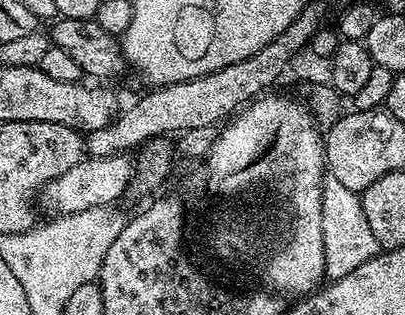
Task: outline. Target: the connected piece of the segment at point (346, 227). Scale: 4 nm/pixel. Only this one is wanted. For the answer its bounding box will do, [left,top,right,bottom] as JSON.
[321,174,381,281]

